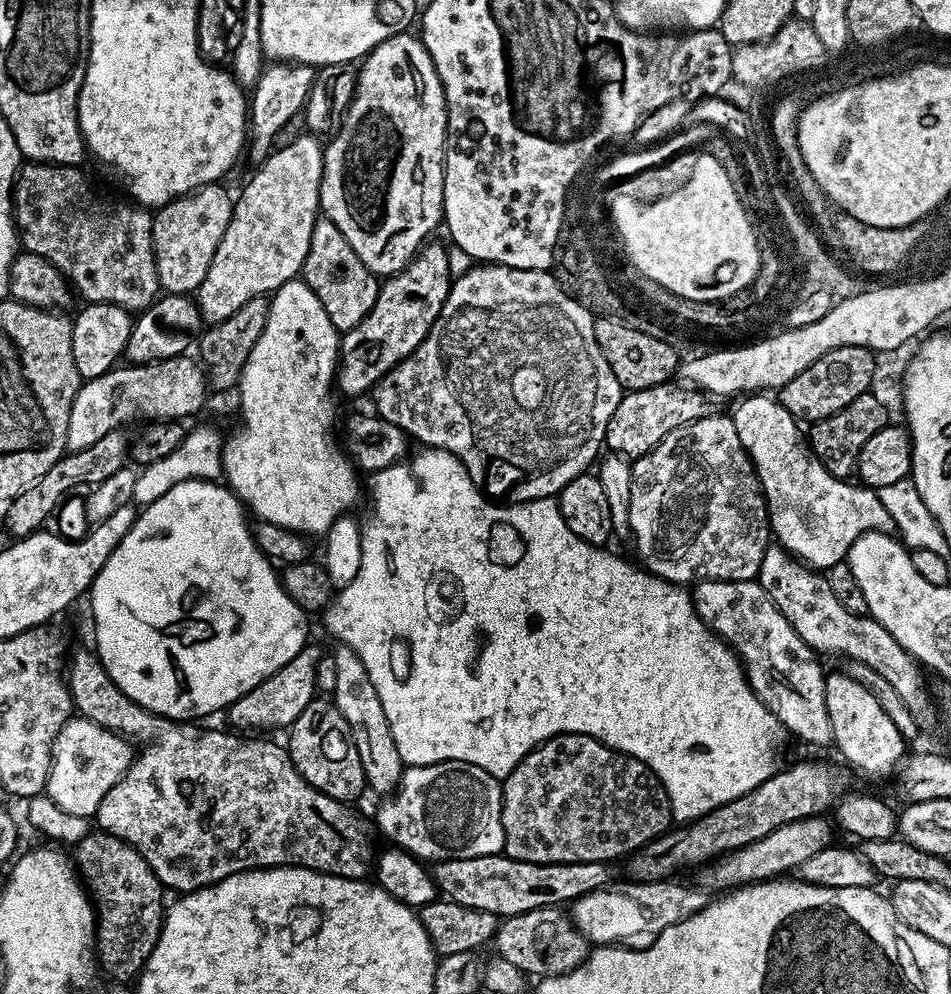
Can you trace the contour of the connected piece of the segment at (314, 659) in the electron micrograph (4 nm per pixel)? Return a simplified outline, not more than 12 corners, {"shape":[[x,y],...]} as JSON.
{"shape":[[313,642],[226,709],[233,729],[287,729],[317,699]]}

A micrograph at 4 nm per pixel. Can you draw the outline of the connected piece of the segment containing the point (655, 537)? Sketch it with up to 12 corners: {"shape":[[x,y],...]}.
{"shape":[[731,415],[631,465],[631,539],[681,586],[754,580],[768,506]]}

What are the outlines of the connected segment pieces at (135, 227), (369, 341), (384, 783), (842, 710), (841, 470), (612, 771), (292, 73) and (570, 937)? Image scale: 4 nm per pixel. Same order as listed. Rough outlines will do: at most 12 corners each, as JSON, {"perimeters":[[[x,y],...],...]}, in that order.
{"perimeters":[[[28,162],[23,251],[85,301],[133,314],[161,291],[153,213],[107,204],[76,166]],[[424,245],[341,335],[336,379],[369,393],[421,345],[449,296],[447,247]],[[333,649],[332,701],[347,720],[367,787],[395,791],[404,769],[369,672]],[[825,675],[834,748],[857,773],[890,775],[906,741],[878,698]],[[863,392],[850,406],[811,425],[806,439],[838,479],[890,424],[888,408]],[[564,732],[503,777],[503,855],[613,862],[673,827],[660,779]],[[272,62],[250,92],[257,161],[303,113],[315,67]],[[560,906],[503,917],[495,951],[535,978],[566,974],[590,941]]]}

